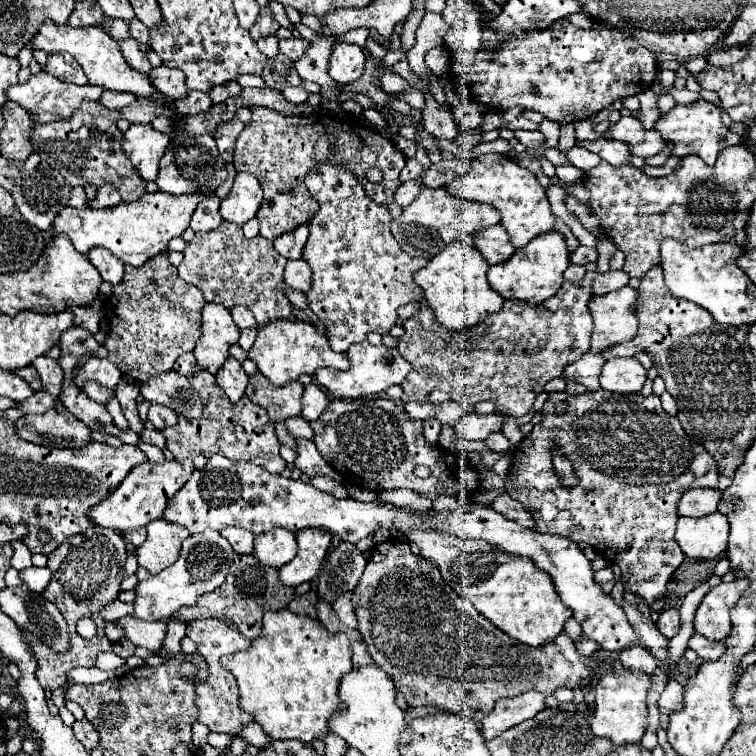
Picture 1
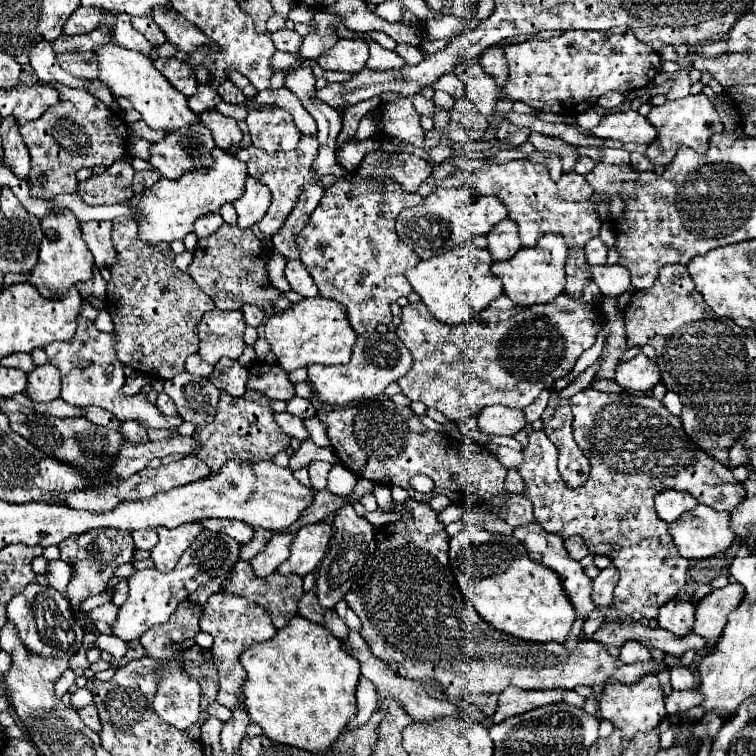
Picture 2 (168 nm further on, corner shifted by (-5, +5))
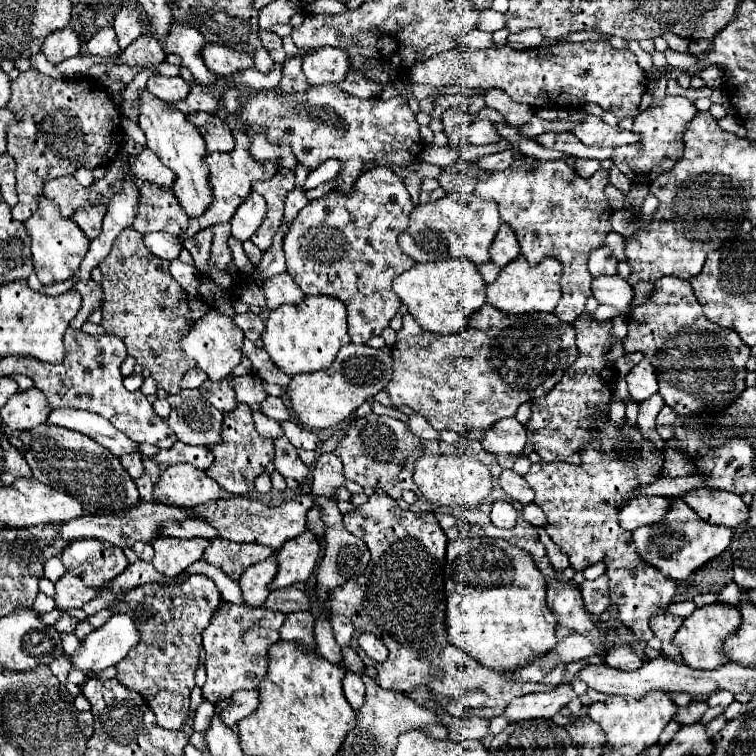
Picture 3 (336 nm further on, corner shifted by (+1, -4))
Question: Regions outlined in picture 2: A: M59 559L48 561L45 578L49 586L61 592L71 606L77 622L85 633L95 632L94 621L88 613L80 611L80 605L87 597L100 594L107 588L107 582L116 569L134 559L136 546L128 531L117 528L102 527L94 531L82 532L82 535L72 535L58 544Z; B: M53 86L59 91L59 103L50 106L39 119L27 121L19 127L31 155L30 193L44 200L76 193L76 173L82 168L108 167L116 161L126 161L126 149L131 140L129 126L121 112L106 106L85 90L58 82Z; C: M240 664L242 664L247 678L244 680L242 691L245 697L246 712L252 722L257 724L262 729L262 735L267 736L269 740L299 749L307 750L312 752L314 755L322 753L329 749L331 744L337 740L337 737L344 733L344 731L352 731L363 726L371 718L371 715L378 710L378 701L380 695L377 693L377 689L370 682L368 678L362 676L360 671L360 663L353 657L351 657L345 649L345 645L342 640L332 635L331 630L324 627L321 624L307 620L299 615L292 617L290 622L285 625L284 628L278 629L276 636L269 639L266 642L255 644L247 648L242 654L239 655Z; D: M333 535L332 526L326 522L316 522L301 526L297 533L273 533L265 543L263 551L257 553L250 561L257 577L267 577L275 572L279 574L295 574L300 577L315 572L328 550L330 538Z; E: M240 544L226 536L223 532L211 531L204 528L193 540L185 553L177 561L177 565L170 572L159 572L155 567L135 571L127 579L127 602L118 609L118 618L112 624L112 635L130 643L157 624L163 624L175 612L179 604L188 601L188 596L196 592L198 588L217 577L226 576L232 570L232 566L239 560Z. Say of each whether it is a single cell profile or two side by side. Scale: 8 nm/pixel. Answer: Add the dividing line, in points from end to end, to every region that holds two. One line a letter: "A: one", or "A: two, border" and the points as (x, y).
A: two, border (59, 559), (65, 561), (71, 568), (70, 580), (65, 588), (66, 597)
B: one
C: two, border (361, 674), (355, 692), (356, 711), (344, 725), (344, 730)
D: two, border (295, 533), (290, 543), (289, 554), (276, 568), (276, 571)
E: one

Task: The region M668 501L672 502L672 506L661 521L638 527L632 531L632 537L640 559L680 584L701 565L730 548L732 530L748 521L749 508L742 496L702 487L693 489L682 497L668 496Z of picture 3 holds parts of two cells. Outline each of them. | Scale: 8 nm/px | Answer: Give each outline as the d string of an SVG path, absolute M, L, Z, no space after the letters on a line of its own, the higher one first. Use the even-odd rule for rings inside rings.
M696 488L682 495L686 505L694 508L701 519L713 525L723 525L733 530L748 521L749 508L742 496L731 492Z
M671 495L668 496L668 501L672 502L672 506L661 521L638 527L632 531L632 537L640 559L658 569L671 581L680 584L701 565L730 548L733 531L730 527L713 525L712 522L701 519L694 508L686 505L682 497Z

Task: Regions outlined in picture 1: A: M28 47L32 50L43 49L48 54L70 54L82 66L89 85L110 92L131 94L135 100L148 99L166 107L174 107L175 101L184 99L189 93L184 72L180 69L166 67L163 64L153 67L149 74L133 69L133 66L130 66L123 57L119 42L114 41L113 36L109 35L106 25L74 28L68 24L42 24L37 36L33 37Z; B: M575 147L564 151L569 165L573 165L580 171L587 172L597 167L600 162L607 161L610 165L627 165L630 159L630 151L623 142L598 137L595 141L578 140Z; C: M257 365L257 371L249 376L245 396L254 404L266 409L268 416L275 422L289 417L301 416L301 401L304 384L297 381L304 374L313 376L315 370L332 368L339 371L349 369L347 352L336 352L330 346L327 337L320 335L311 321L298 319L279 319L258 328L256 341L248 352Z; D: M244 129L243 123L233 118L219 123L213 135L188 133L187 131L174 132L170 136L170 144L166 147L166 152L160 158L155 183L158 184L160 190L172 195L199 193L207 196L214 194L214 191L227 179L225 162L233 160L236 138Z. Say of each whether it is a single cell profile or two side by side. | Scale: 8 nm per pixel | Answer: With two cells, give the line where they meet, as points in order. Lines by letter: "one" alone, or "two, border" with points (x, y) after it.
A: two, border (149, 74), (150, 81), (174, 102)
B: two, border (577, 146), (588, 148), (592, 152), (596, 152), (603, 159)
C: two, border (257, 371), (259, 370), (272, 383), (277, 385), (285, 384), (290, 380), (296, 380)
D: two, border (213, 135), (217, 150), (224, 162)

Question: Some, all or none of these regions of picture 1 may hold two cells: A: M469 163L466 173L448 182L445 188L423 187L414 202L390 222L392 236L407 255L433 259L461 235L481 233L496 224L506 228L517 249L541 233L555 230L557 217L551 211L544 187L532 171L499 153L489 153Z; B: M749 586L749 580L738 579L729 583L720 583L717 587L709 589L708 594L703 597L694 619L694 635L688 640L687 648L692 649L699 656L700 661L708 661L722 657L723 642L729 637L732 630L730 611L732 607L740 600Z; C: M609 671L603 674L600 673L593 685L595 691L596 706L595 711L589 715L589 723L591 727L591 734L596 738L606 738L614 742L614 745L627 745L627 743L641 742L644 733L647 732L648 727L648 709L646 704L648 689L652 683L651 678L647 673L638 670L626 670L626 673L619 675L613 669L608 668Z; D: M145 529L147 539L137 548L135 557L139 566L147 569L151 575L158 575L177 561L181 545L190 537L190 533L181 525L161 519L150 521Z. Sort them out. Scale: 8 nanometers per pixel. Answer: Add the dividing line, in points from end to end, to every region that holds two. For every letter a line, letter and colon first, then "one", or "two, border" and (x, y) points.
A: two, border (444, 188), (462, 199), (490, 204), (500, 214), (499, 223)
B: two, border (695, 632), (702, 634), (708, 640), (720, 640), (722, 642)
C: one
D: one

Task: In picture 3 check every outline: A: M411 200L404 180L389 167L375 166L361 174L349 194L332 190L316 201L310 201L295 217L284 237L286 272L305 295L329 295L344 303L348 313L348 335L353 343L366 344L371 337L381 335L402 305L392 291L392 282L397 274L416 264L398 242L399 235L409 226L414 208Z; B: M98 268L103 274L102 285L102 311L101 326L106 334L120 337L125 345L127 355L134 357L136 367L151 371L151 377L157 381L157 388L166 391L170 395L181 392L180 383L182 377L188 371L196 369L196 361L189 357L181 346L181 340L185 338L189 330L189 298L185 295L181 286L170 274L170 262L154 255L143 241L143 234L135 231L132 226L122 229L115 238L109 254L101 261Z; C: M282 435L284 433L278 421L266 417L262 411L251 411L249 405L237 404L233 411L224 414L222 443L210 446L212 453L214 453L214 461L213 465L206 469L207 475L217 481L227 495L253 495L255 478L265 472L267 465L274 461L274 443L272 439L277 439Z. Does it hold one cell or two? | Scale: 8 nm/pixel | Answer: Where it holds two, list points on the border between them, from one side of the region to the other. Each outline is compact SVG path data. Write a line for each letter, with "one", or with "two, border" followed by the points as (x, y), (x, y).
A: one
B: one
C: two, border (252, 411), (251, 416), (254, 428), (262, 436), (271, 440)

